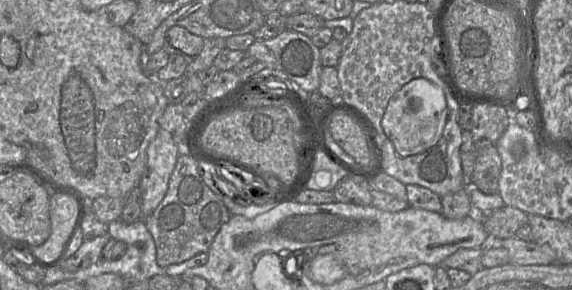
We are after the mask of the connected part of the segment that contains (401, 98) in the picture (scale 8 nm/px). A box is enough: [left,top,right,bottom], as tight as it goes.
[381,80,448,158]

